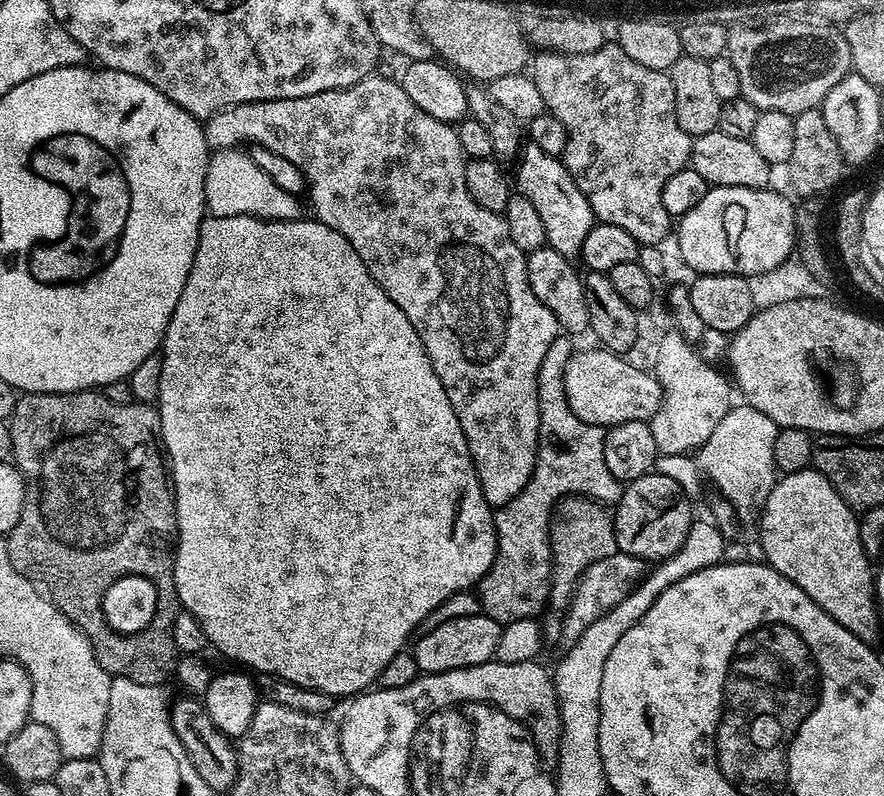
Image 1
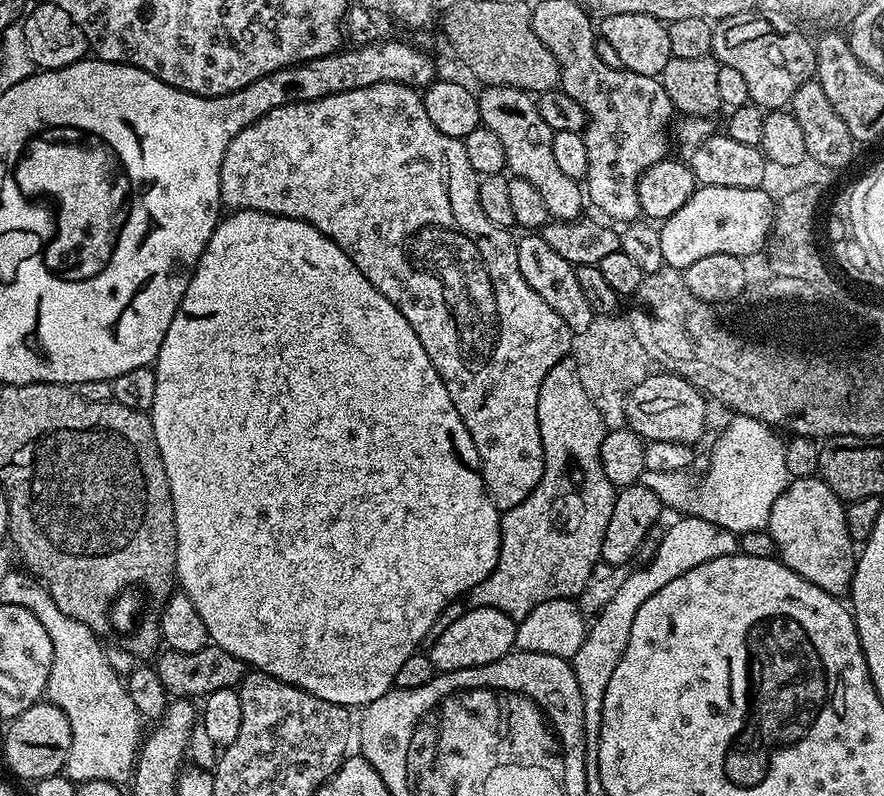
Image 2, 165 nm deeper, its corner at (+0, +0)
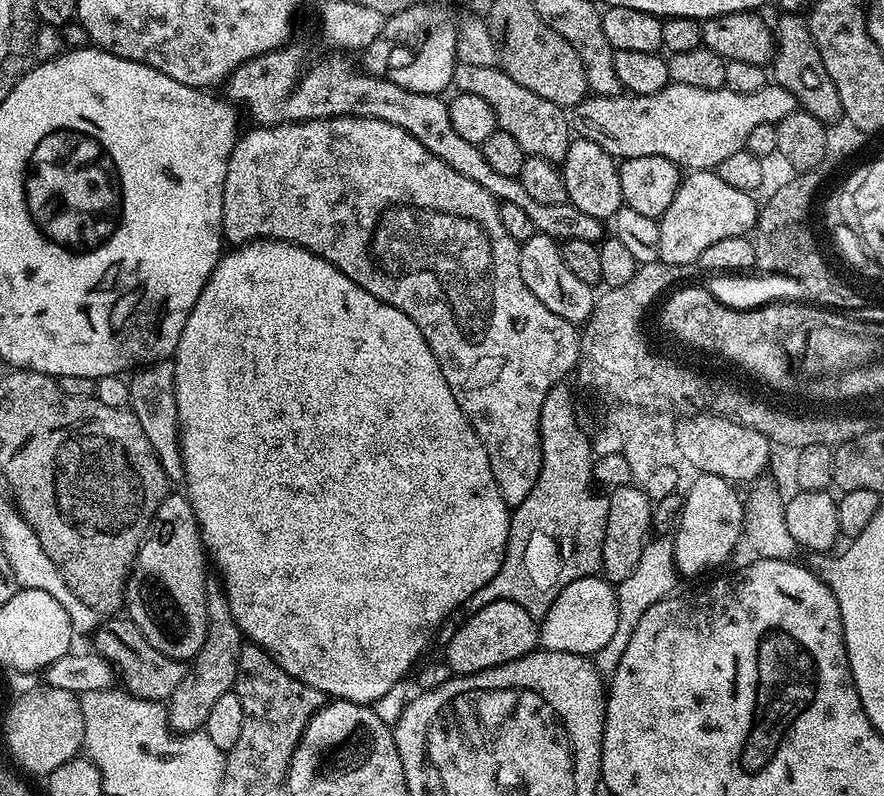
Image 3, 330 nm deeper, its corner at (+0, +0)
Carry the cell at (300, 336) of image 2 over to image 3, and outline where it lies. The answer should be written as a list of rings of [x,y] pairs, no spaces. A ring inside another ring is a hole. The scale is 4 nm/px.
[[[254,240],[247,244],[233,247],[225,251],[220,261],[214,266],[202,294],[198,294],[198,302],[194,302],[194,310],[190,310],[190,318],[186,318],[186,326],[182,326],[182,334],[178,338],[178,346],[174,353],[174,398],[178,406],[178,426],[180,427],[180,453],[184,463],[184,474],[182,484],[185,484],[186,495],[190,506],[194,510],[194,518],[200,527],[200,540],[203,542],[207,555],[216,563],[218,579],[224,585],[224,593],[228,599],[230,614],[234,614],[234,622],[238,622],[240,632],[245,641],[254,643],[260,647],[286,674],[298,678],[298,682],[306,682],[306,686],[314,686],[314,690],[323,692],[325,697],[337,700],[349,700],[355,704],[371,705],[386,690],[390,690],[396,684],[401,683],[408,671],[413,671],[412,663],[424,652],[424,647],[430,644],[435,637],[436,629],[440,624],[453,615],[452,611],[463,609],[466,598],[478,594],[504,561],[504,551],[508,545],[508,521],[510,509],[499,493],[498,483],[491,473],[490,458],[486,454],[486,446],[478,438],[474,426],[468,420],[468,416],[458,406],[458,398],[446,386],[446,378],[442,378],[442,370],[430,350],[426,346],[426,338],[422,338],[422,330],[402,314],[402,310],[394,310],[386,302],[374,298],[362,286],[358,286],[342,270],[338,270],[323,256],[315,256],[310,250],[306,250],[297,244],[291,244],[285,240]]]

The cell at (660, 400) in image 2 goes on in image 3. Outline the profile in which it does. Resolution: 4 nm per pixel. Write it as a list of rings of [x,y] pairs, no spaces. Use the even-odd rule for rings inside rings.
[[[692,415],[696,416],[679,421],[675,425],[678,447],[684,464],[693,464],[697,473],[718,474],[718,478],[726,478],[733,482],[739,482],[739,480],[752,482],[765,475],[764,467],[768,464],[770,443],[758,430],[750,430],[724,416]]]

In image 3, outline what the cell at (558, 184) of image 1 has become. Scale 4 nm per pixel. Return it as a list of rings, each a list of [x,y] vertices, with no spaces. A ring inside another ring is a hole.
[[[457,63],[452,84],[456,92],[478,94],[478,98],[490,102],[498,127],[516,139],[525,156],[537,156],[553,162],[562,162],[566,158],[570,143],[570,120],[565,109],[554,102],[546,102],[546,98],[538,98],[538,94],[534,94],[534,90],[526,90],[526,86],[518,86],[518,82],[514,82],[503,67]]]

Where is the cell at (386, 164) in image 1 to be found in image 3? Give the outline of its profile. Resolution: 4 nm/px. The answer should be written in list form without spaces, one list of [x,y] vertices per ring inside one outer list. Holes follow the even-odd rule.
[[[335,116],[329,120],[297,120],[291,124],[273,124],[256,126],[237,139],[234,150],[230,154],[230,162],[226,170],[224,197],[222,198],[222,226],[224,240],[232,246],[247,244],[251,241],[285,240],[291,244],[302,246],[313,252],[315,256],[323,256],[330,261],[346,278],[350,278],[362,290],[374,294],[382,302],[394,306],[394,310],[402,310],[418,330],[422,330],[422,338],[426,338],[426,346],[434,354],[438,366],[442,370],[442,378],[446,378],[446,386],[458,398],[458,406],[468,416],[474,426],[482,446],[486,446],[486,454],[490,458],[491,473],[498,483],[499,493],[507,502],[509,509],[516,508],[534,490],[534,482],[538,482],[538,474],[542,470],[542,442],[540,441],[540,415],[542,402],[546,402],[546,394],[553,386],[561,383],[564,376],[571,377],[580,362],[580,332],[577,325],[566,322],[566,318],[558,318],[558,314],[546,310],[534,294],[522,282],[522,274],[518,266],[520,244],[506,229],[502,227],[500,204],[489,192],[482,190],[478,182],[470,182],[470,178],[462,178],[458,170],[450,170],[442,158],[434,158],[418,138],[406,134],[398,126],[390,126],[390,122],[382,122],[374,118],[361,116]]]

